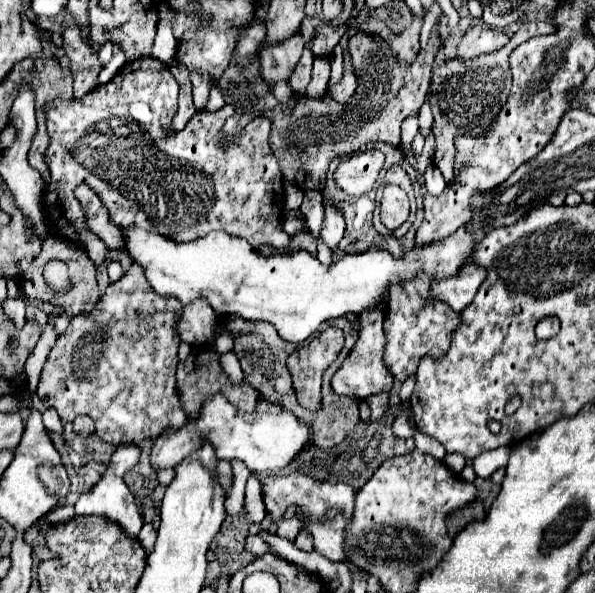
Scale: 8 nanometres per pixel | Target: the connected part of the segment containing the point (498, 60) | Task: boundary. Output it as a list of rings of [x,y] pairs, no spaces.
[[[530,21],[524,23],[514,37],[510,39],[504,49],[498,49],[496,53],[488,53],[474,59],[448,59],[444,63],[438,63],[432,71],[430,81],[430,109],[434,115],[432,131],[436,137],[436,153],[434,153],[434,165],[442,171],[446,181],[452,181],[454,177],[454,135],[456,133],[472,133],[480,135],[488,127],[492,119],[500,113],[500,105],[504,105],[504,99],[508,99],[510,87],[512,87],[512,73],[508,69],[508,57],[510,53],[524,41],[532,39],[534,35],[550,35],[556,33],[556,25],[552,23],[540,23]]]

